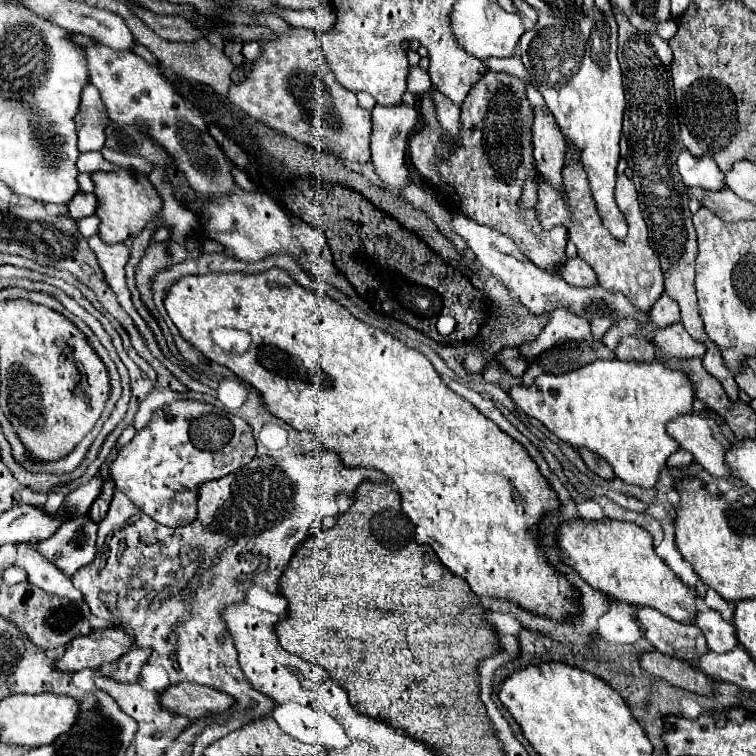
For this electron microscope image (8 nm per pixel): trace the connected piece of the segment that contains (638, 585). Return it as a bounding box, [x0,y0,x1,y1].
[558,520,696,624]

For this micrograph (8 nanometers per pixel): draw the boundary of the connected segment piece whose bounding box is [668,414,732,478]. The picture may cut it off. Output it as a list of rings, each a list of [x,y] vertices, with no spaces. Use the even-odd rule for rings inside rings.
[[[686,414],[668,424],[668,434],[678,440],[680,448],[692,452],[694,460],[710,474],[732,478],[732,472],[728,472],[728,466],[724,464],[724,448],[728,448],[732,440],[720,432],[720,426],[714,420]]]

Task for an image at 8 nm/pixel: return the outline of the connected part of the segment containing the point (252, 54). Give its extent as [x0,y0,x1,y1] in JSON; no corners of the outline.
[242,41,262,62]

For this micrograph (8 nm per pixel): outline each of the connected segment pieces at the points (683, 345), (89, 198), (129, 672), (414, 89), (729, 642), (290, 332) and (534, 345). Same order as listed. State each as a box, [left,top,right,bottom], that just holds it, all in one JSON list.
[[656,324,706,358],[66,192,96,218],[110,646,152,682],[406,66,432,96],[694,610,738,654],[164,268,576,620],[518,308,590,362]]

